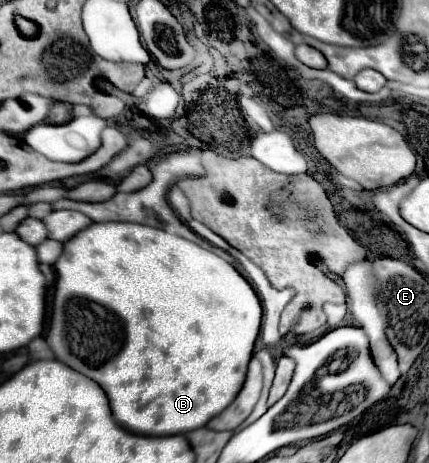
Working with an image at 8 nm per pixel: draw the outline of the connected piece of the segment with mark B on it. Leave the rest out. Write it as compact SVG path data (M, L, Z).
M95 222L65 242L63 254L55 262L55 272L57 272L55 302L53 302L53 320L51 320L51 330L47 334L47 344L49 348L53 348L57 360L65 362L73 370L95 380L105 390L113 410L113 418L121 428L147 436L187 434L195 428L207 426L207 422L215 418L219 412L223 412L243 388L247 376L247 364L251 360L253 346L261 326L261 304L253 288L247 284L247 280L217 254L159 228L133 222L103 222L103 224Z

